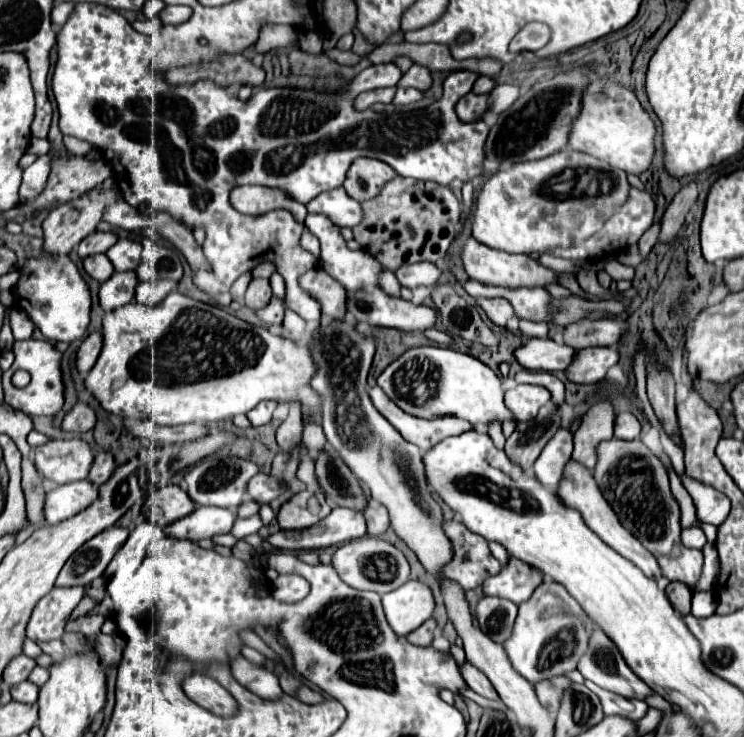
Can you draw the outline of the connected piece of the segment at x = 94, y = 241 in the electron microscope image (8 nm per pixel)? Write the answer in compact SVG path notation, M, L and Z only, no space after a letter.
M93 233L89 237L85 237L79 243L79 257L85 259L89 255L97 255L97 253L105 253L109 247L113 247L117 243L117 235L115 233Z

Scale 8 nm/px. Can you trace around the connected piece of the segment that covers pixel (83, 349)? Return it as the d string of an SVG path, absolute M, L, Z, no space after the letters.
M91 333L91 335L81 343L81 347L77 349L77 361L75 361L79 375L87 375L87 371L95 365L101 347L103 347L103 337L101 337L101 333Z

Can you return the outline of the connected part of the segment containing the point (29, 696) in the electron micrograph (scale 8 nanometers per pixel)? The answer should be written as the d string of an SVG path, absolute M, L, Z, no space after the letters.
M23 681L17 687L11 687L11 697L13 697L13 701L19 701L19 703L33 705L37 701L37 695L39 695L39 687L29 681Z

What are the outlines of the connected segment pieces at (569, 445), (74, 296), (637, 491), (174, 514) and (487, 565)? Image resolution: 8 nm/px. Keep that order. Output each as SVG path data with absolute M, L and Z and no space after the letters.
M559 427L559 431L553 435L553 439L547 443L547 447L533 465L535 477L549 491L557 489L557 483L563 475L565 463L571 457L571 451L573 451L573 431L571 427Z
M37 257L37 259L29 259L25 265L35 265L27 275L23 275L23 281L31 285L33 293L27 293L23 301L19 299L19 307L29 313L31 321L41 329L45 339L65 341L65 343L73 343L81 339L89 325L91 295L75 263L69 257L61 257L61 259Z
M613 437L609 441L603 441L597 447L597 453L599 461L593 469L593 477L599 483L605 499L609 499L611 507L615 509L621 525L627 527L627 531L631 531L649 553L653 553L661 567L661 575L667 581L681 581L687 587L695 589L701 577L703 553L699 549L687 549L681 543L679 505L671 495L665 465L637 439L623 441Z
M167 485L151 493L143 505L143 515L149 523L153 525L169 525L177 519L183 519L193 511L195 503L189 499L189 495L177 487L177 485Z
M459 519L445 521L443 529L455 547L453 561L443 569L445 577L459 581L469 591L501 571L501 563L491 555L487 541L471 533Z

